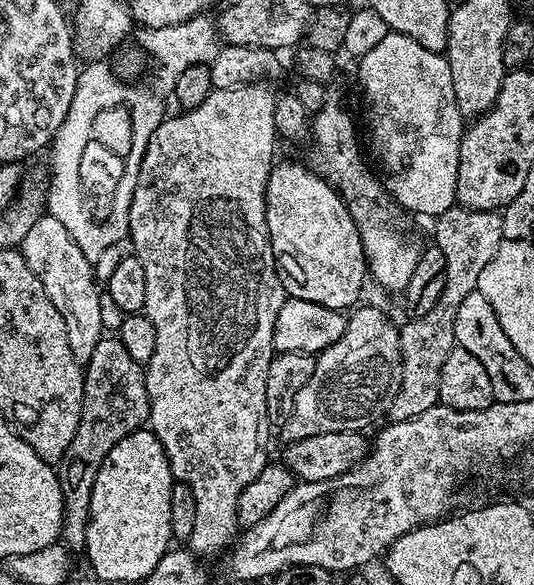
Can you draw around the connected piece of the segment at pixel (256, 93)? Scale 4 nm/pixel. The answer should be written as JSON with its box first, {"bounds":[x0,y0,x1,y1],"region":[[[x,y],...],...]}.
{"bounds":[127,82,286,557],"region":[[[263,82],[250,83],[243,87],[234,87],[230,91],[212,90],[210,97],[206,97],[206,101],[202,101],[202,105],[198,105],[192,111],[181,110],[180,115],[169,114],[160,120],[158,129],[154,129],[154,133],[150,137],[150,141],[146,145],[146,153],[142,157],[142,165],[138,173],[138,185],[134,185],[134,197],[130,201],[130,217],[128,218],[127,238],[132,239],[131,250],[138,257],[138,261],[142,261],[142,269],[146,269],[146,301],[144,302],[143,314],[148,316],[149,321],[154,325],[156,333],[156,344],[154,345],[154,357],[150,357],[150,361],[146,364],[144,373],[144,384],[148,390],[148,400],[150,401],[150,413],[148,414],[148,423],[151,431],[156,434],[158,441],[162,441],[164,452],[168,455],[168,464],[172,470],[173,480],[177,483],[184,483],[190,489],[190,493],[194,493],[194,505],[198,509],[198,517],[194,517],[194,533],[190,533],[187,539],[187,546],[193,555],[197,557],[205,557],[204,555],[216,555],[219,551],[227,552],[229,548],[235,544],[238,538],[238,524],[236,521],[236,510],[238,509],[238,497],[242,493],[242,489],[246,489],[246,485],[250,485],[250,481],[254,481],[254,477],[258,477],[258,473],[262,473],[264,467],[269,466],[268,459],[268,431],[270,432],[270,424],[268,414],[266,413],[266,373],[270,369],[270,361],[274,354],[272,342],[274,341],[274,321],[278,321],[278,309],[282,309],[286,298],[284,286],[280,280],[280,274],[276,272],[276,258],[272,252],[272,242],[268,236],[268,226],[266,225],[266,185],[268,184],[268,174],[272,172],[274,166],[274,158],[272,154],[276,151],[276,143],[278,144],[278,136],[274,129],[274,109],[276,108],[277,96],[272,95],[272,91],[268,87],[264,87]]]}

